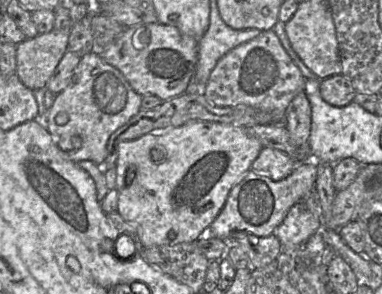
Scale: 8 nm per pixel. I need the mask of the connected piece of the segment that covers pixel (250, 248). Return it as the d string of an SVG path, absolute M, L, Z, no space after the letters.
M233 232L224 241L229 248L241 247L246 252L252 269L269 265L282 251L282 245L274 235L259 237L247 232Z

